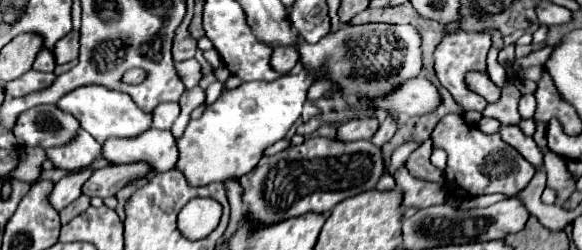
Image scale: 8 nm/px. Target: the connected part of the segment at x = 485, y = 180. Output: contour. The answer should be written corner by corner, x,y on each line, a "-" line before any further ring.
461,115
443,117
431,137
435,147
443,147
449,153
449,161
445,167
445,183
457,185
455,187
457,195
473,197
487,193
503,193
507,197
515,197
529,185
529,181
537,171
511,145
503,143
499,133
487,135
479,131
475,125
467,125

